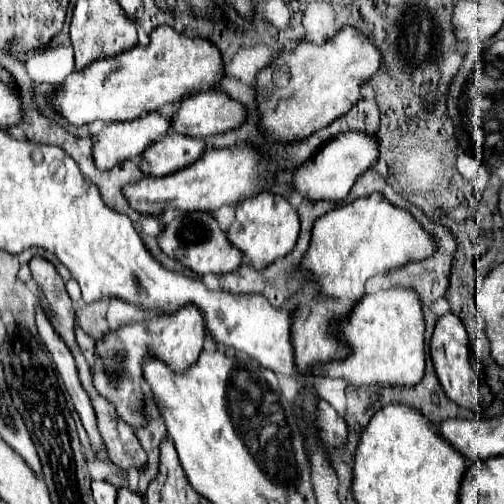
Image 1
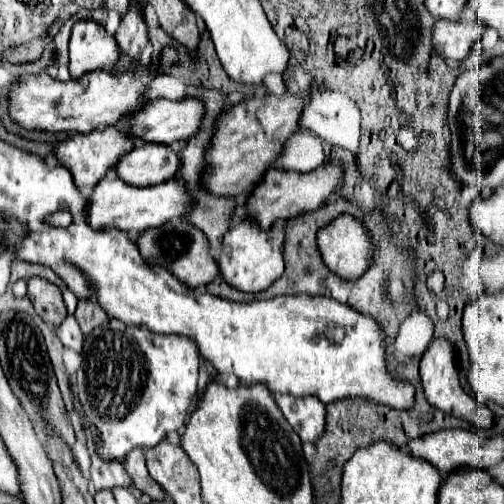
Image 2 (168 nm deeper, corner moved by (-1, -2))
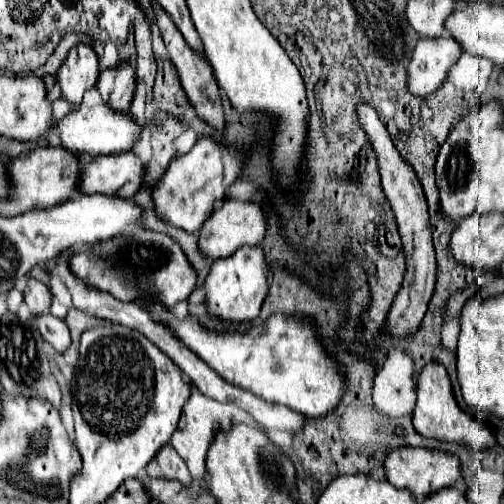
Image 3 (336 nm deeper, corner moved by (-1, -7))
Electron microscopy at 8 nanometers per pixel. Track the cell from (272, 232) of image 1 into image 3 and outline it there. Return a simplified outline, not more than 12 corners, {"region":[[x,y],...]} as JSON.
{"region":[[260,247],[212,263],[204,303],[224,323],[248,323],[266,297]]}

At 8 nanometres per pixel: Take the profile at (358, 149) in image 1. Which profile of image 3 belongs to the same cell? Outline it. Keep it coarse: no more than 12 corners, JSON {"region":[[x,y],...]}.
{"region":[[228,199],[198,233],[210,261],[260,245],[266,217],[258,205]]}

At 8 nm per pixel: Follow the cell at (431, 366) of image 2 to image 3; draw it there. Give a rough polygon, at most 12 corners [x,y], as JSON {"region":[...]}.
{"region":[[428,363],[416,383],[422,437],[496,447],[494,429],[464,413],[448,373]]}

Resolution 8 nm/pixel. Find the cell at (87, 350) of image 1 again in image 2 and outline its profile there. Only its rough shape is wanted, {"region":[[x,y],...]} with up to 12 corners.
{"region":[[74,316],[56,328],[66,348],[82,354],[84,336]]}

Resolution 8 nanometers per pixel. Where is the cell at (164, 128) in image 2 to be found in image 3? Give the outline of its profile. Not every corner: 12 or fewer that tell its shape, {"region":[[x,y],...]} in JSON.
{"region":[[78,105],[48,135],[72,155],[130,151],[142,135],[130,113]]}

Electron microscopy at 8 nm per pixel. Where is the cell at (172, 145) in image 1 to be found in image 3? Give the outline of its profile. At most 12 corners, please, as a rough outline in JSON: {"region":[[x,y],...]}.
{"region":[[132,151],[80,169],[80,193],[132,199],[144,165]]}

